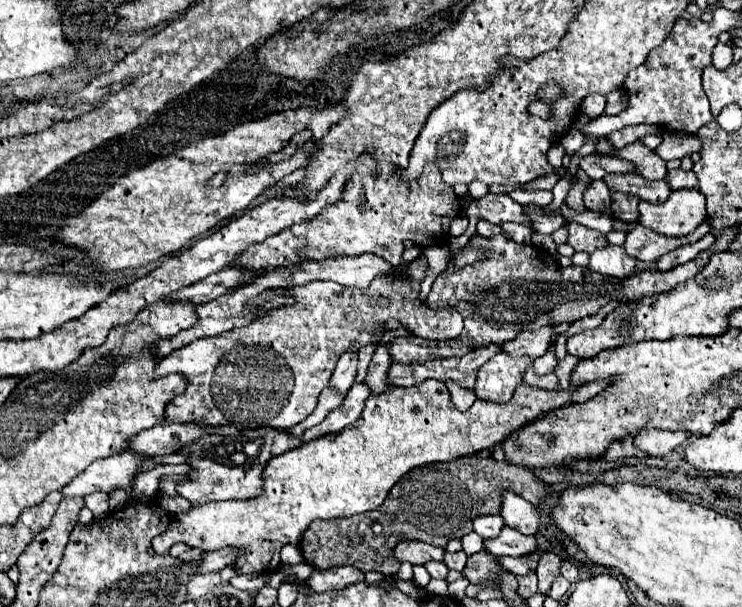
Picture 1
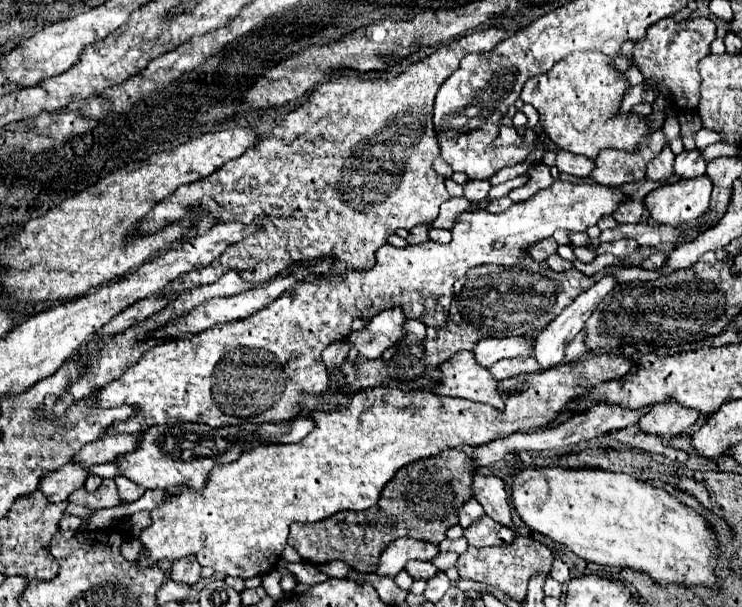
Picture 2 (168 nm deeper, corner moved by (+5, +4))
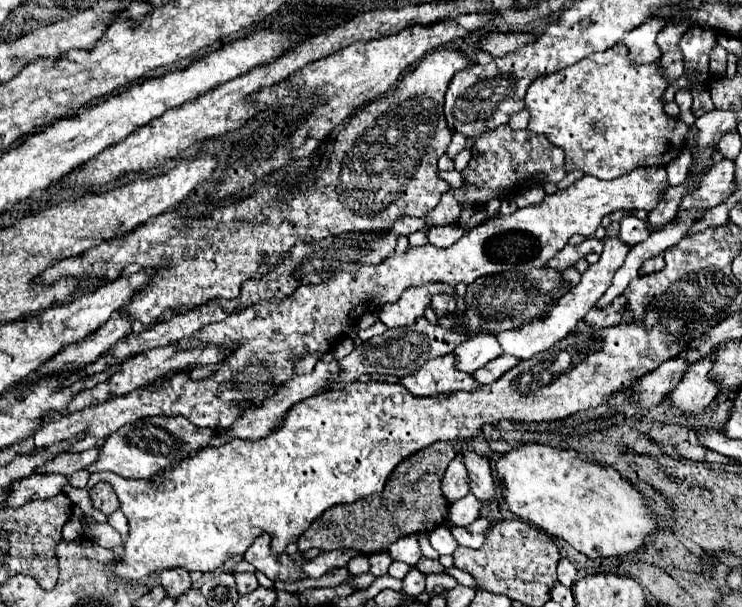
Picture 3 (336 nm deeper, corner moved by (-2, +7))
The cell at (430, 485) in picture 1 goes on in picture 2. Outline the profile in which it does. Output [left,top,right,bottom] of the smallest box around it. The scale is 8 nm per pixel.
[288,449,474,573]

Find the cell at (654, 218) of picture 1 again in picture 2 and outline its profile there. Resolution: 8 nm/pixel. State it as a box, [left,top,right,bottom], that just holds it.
[644,175,712,225]

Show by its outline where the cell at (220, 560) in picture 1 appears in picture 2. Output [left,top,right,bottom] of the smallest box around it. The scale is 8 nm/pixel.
[170,557,202,585]

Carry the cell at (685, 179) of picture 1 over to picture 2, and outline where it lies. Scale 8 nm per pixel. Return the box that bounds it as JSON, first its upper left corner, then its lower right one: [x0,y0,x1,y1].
[674,149,706,179]

